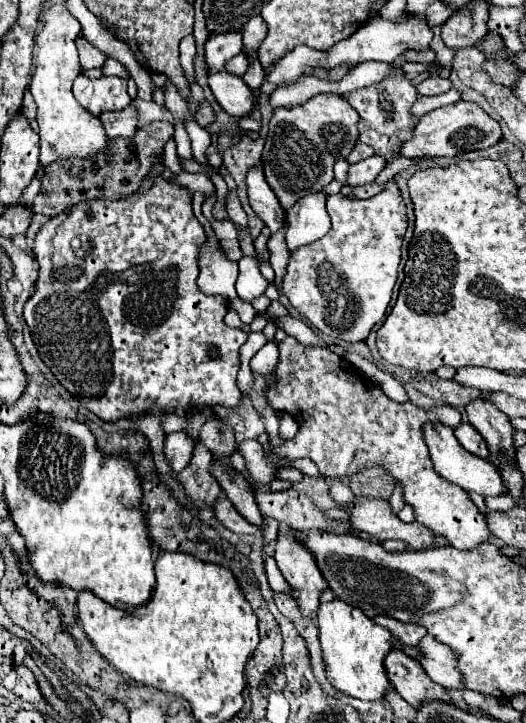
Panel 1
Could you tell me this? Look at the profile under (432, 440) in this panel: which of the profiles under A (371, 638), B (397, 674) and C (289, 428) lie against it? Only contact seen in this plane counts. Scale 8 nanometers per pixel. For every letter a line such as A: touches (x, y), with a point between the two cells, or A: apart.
A: apart
B: apart
C: apart

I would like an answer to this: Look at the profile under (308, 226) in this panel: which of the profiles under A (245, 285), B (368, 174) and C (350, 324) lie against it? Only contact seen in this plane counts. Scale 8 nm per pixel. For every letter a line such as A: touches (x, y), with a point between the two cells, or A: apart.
A: apart
B: apart
C: touches (321, 236)

